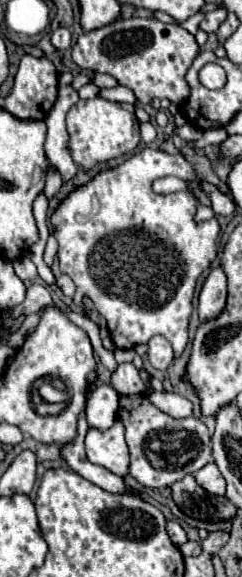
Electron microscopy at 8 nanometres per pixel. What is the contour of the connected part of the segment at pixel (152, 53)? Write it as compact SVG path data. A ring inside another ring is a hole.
M115 19L113 23L81 33L73 45L73 61L81 69L109 73L119 85L129 87L141 105L149 105L151 99L167 97L175 105L183 105L189 95L185 73L193 59L199 55L195 37L177 23L161 23L157 19Z

